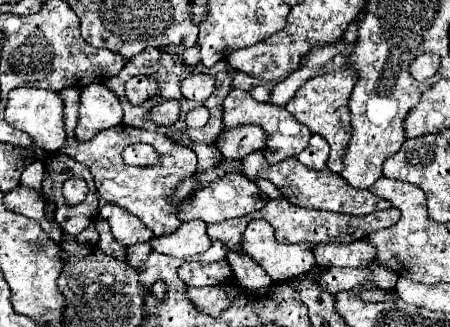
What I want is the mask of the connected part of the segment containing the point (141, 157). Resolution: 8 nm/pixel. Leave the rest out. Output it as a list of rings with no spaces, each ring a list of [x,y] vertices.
[[[136,143],[136,145],[128,145],[122,151],[122,157],[128,165],[140,165],[140,167],[148,167],[154,165],[158,161],[158,153],[144,143]]]

